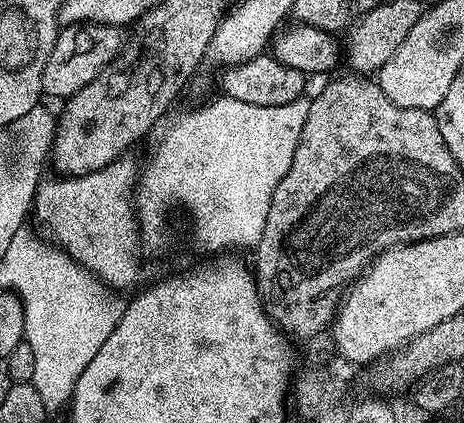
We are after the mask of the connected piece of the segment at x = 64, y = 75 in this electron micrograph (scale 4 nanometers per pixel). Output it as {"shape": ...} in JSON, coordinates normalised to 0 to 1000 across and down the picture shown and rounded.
{"shape":[[[172,57],[136,64],[123,85],[121,106],[106,128],[103,156],[88,187],[93,220],[106,229],[144,236],[211,180],[228,151],[254,132],[267,104],[256,64],[239,57]]]}

